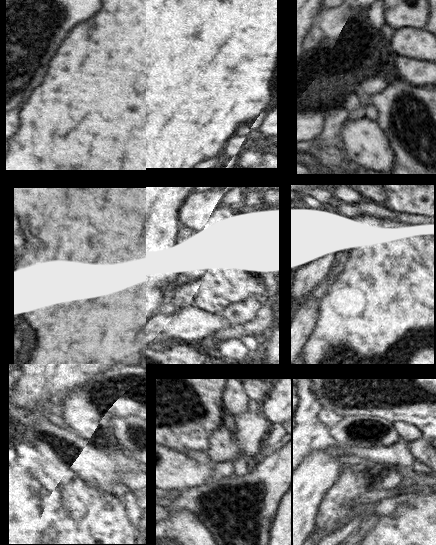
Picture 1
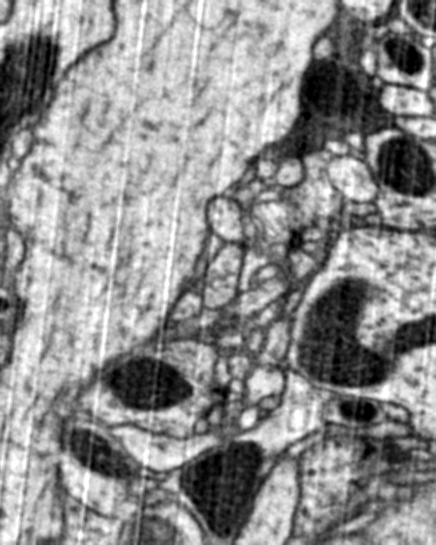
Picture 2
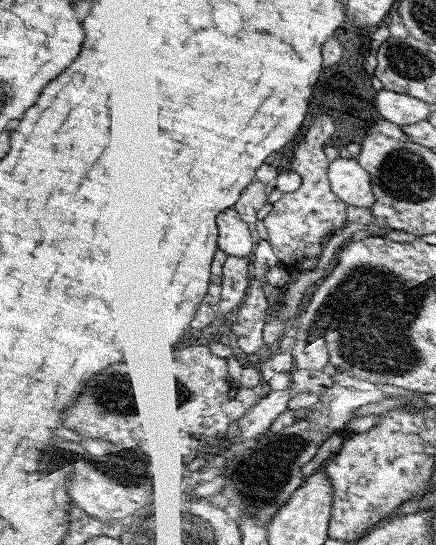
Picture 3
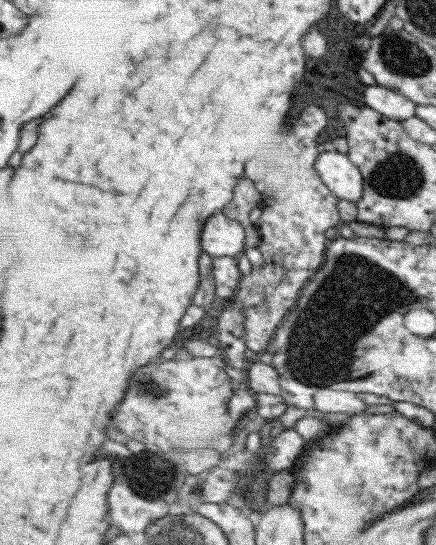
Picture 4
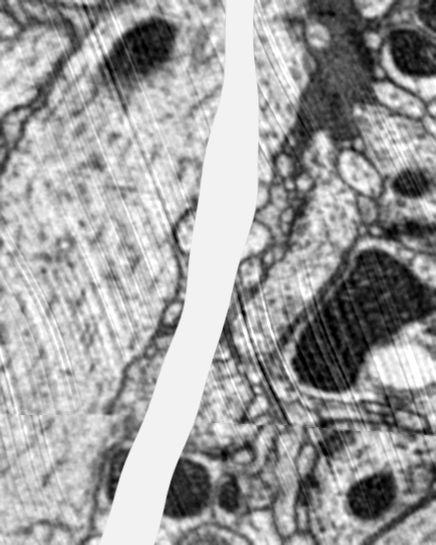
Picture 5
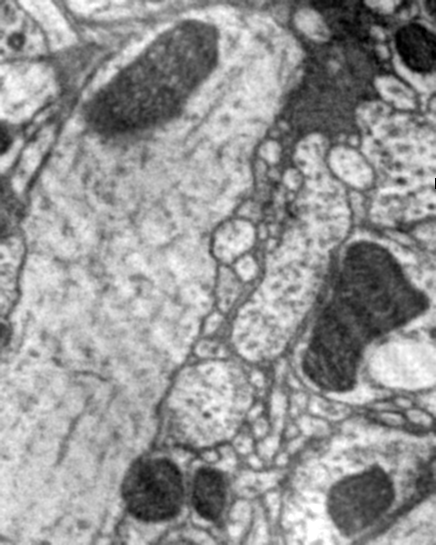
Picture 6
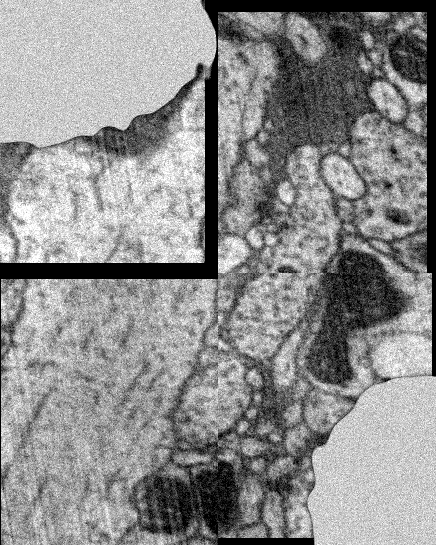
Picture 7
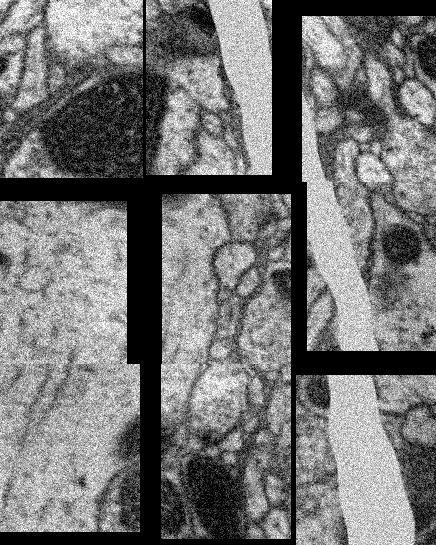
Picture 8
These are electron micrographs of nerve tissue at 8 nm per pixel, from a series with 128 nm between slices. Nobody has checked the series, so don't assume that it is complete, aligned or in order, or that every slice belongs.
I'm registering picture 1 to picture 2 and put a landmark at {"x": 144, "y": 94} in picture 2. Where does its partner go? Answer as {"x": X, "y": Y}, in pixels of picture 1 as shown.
{"x": 138, "y": 78}

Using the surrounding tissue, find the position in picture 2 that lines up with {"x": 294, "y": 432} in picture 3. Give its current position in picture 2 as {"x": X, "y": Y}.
{"x": 258, "y": 441}

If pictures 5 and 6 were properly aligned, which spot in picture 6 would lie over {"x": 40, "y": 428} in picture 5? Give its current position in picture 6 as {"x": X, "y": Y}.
{"x": 49, "y": 432}

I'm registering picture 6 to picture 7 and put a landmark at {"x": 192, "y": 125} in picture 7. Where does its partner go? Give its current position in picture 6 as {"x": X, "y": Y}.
{"x": 205, "y": 135}

